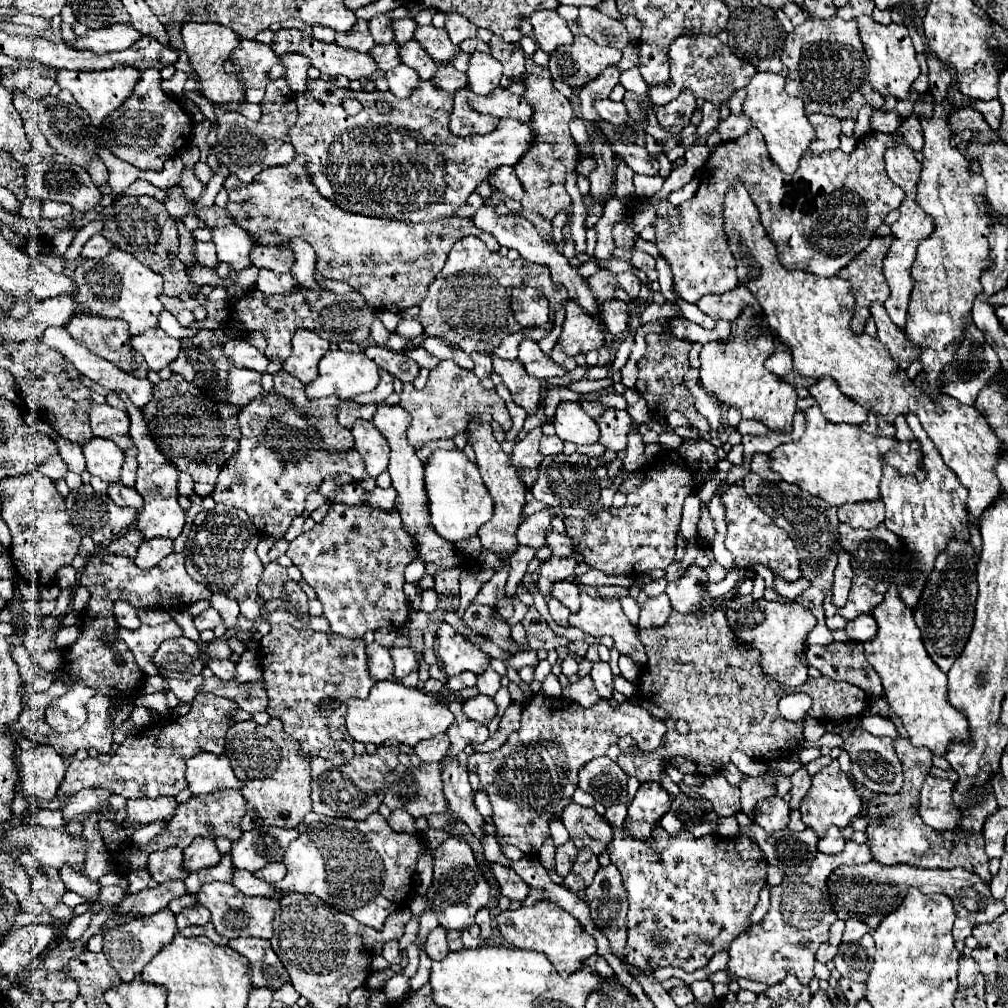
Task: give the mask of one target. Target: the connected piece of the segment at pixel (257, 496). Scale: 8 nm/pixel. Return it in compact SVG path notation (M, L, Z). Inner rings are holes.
M265 392L239 410L237 418L241 426L239 450L219 472L211 498L221 504L245 508L253 524L267 536L283 538L293 518L301 516L307 494L317 490L327 476L351 474L353 480L367 476L357 450L349 450L345 456L327 452L319 432L281 394Z

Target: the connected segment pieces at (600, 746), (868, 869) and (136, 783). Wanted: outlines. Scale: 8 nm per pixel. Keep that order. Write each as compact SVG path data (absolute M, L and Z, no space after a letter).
M535 692L529 706L523 708L521 728L499 750L471 754L467 770L479 776L481 790L491 800L497 838L517 846L527 856L537 856L549 838L549 822L555 814L563 814L565 804L571 802L579 782L577 774L589 760L605 756L607 748L627 734L637 740L643 752L653 752L661 746L665 730L665 722L631 702L623 702L617 710L603 700L591 708L583 708L567 698Z
M869 862L861 866L841 866L837 868L829 878L829 898L837 910L837 916L841 920L857 918L861 922L867 922L871 928L877 928L879 920L891 914L907 896L907 888L919 888L923 894L945 894L953 902L955 916L967 918L973 924L985 924L993 922L1005 912L1003 902L993 902L989 898L989 884L979 880L977 874L969 874L965 868L917 868L909 864L893 864L893 866L881 866L879 862Z
M197 694L191 702L191 710L185 716L167 716L153 720L135 738L125 738L109 762L97 758L73 760L65 772L63 784L57 796L73 796L83 788L105 788L111 794L121 794L125 798L159 798L177 796L185 782L185 758L197 752L223 754L225 734L235 724L229 714L237 710L237 704L213 694Z

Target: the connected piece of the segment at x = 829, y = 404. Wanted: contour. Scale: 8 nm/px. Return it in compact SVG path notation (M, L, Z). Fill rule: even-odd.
M819 378L813 386L809 386L809 394L817 400L821 406L823 416L833 424L863 424L867 418L867 410L863 406L857 406L855 402L849 402L841 390L837 390L837 384L833 378Z

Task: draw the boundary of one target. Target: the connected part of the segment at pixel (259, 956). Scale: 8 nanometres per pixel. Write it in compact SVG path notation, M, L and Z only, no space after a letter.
M233 938L229 946L243 954L251 964L251 986L253 988L273 988L279 990L281 986L289 984L289 974L285 974L285 966L271 948L269 940L261 938Z

